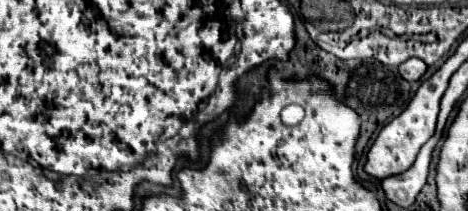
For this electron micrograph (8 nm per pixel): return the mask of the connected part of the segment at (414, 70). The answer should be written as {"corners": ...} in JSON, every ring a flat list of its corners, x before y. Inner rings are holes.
{"corners":[[409,58,407,62,399,64,399,74,401,74,401,78,405,78,407,82,419,80,419,78,425,74,425,70,427,70,427,64,421,62,421,60,417,60,417,58]]}

